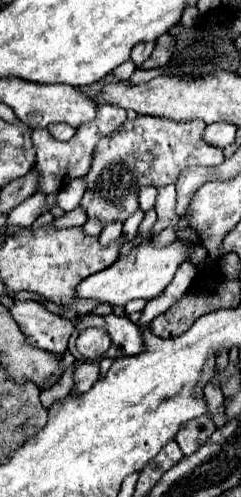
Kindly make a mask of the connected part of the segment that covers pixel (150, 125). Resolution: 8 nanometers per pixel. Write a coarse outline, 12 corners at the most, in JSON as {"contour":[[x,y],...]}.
{"contour":[[126,120],[96,144],[80,200],[88,220],[124,222],[136,188],[218,166],[202,120]]}

